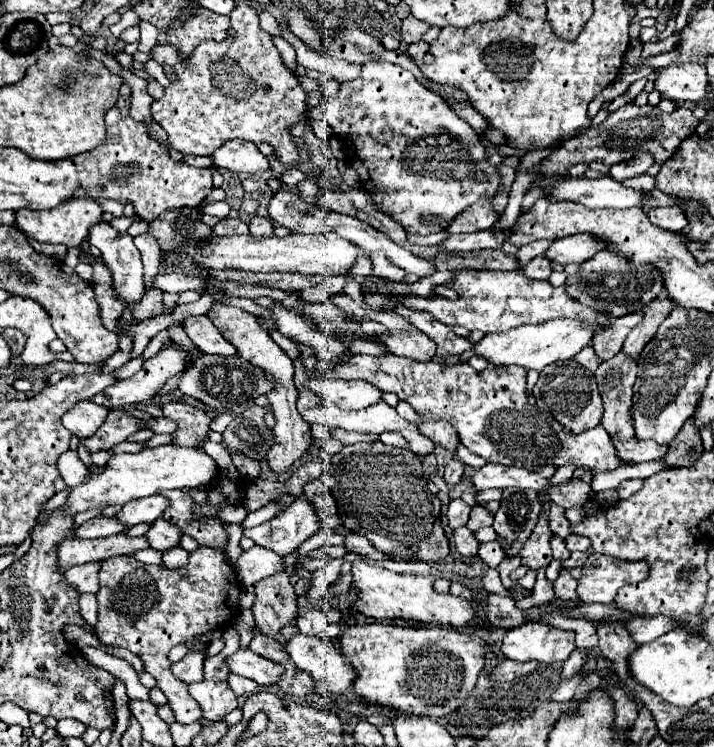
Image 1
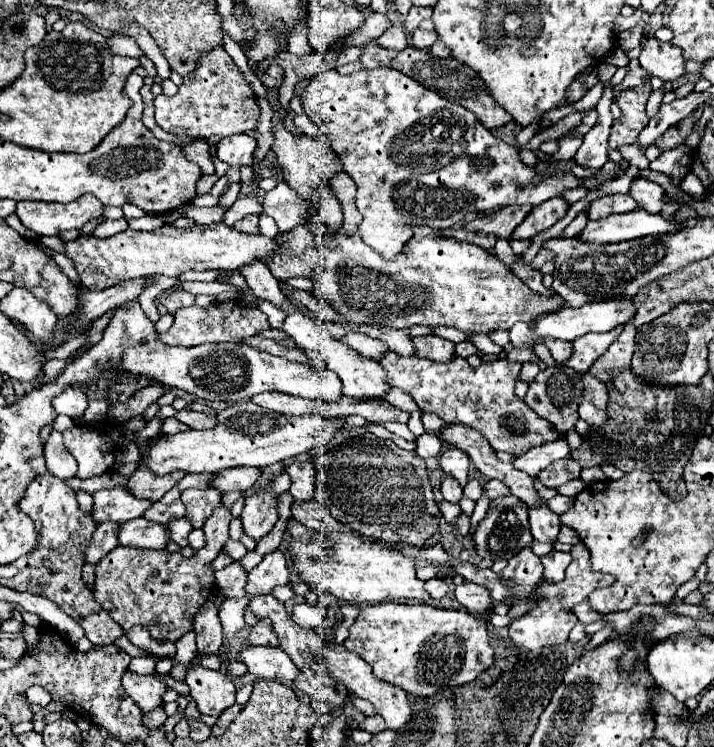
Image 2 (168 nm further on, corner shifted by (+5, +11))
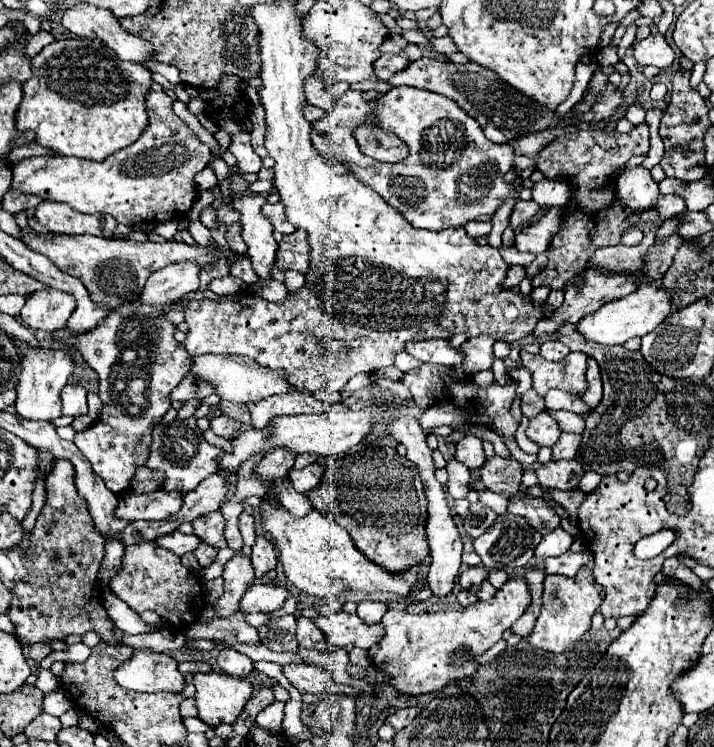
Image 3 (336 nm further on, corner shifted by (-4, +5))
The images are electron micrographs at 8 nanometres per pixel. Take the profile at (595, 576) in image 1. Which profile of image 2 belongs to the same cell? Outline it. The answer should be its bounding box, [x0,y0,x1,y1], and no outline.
[508,542,608,650]

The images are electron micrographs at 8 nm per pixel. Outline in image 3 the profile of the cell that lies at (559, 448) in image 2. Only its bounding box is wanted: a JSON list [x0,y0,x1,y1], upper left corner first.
[553,432,581,460]

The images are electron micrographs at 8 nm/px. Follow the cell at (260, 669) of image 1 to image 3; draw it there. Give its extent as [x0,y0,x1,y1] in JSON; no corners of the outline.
[283,664,333,694]

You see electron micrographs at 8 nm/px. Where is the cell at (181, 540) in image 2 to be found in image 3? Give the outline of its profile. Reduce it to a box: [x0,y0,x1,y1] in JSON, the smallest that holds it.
[193,542,217,568]

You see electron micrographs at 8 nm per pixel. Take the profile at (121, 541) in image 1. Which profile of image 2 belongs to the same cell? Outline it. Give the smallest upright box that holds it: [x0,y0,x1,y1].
[116,518,170,550]

